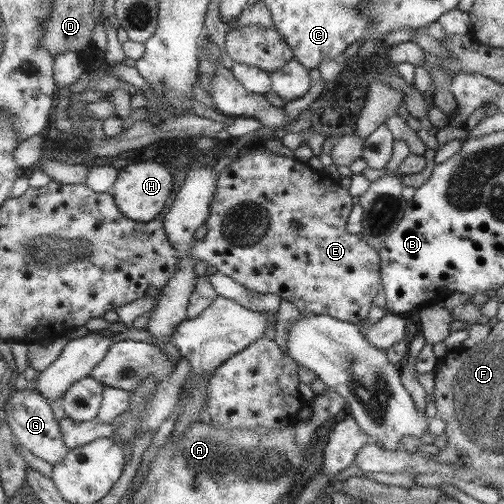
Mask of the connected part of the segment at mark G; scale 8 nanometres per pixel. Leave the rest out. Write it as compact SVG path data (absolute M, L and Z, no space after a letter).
M14 389L5 407L7 422L15 430L15 437L18 442L29 449L39 458L51 463L53 466L63 461L71 451L64 438L62 438L62 428L60 422L56 420L54 408L50 406L49 400L39 391L25 389Z

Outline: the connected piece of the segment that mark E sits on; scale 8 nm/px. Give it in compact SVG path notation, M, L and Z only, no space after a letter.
M261 148L236 158L219 174L215 196L211 202L211 213L205 222L208 231L201 240L192 241L189 258L191 258L193 264L206 262L208 267L212 266L218 272L233 278L238 284L246 287L248 291L275 294L280 296L281 299L292 302L302 315L327 314L332 318L343 319L344 322L358 325L368 316L368 310L372 308L372 300L380 290L380 256L378 256L379 251L369 245L362 235L348 232L347 220L352 206L354 206L354 198L348 194L348 190L342 188L341 185L338 186L330 176L326 176L326 172L314 172L312 168L308 168L306 164L302 164L298 160L292 160L292 158L286 158Z

